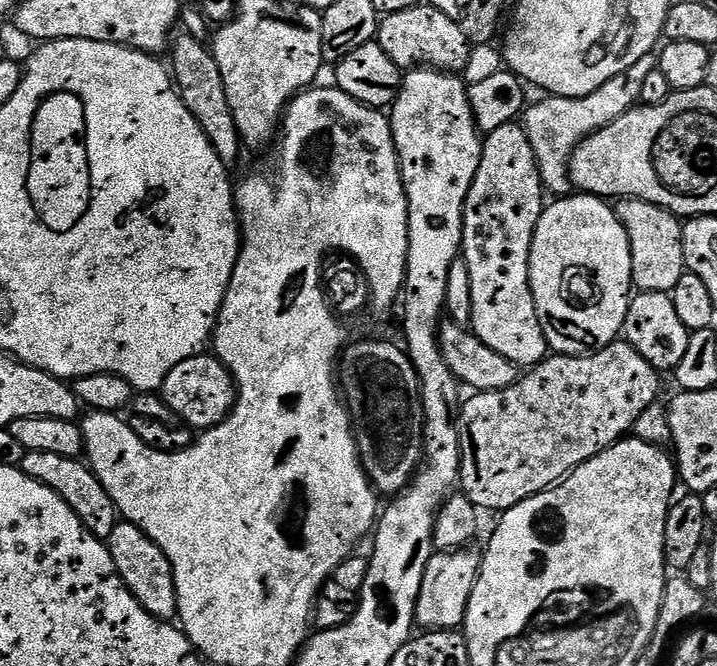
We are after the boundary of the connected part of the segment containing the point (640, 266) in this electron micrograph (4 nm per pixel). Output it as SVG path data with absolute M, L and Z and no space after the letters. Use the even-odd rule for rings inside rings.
M621 199L614 211L630 242L633 285L641 292L672 293L674 286L678 286L678 278L682 278L686 270L681 221L665 208L659 208L645 200Z

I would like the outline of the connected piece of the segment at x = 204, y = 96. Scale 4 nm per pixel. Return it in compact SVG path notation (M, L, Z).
M187 34L178 36L170 44L170 53L172 52L170 75L176 90L180 93L186 110L194 114L206 138L210 138L210 146L214 146L218 158L222 158L222 162L226 165L235 166L240 160L242 137L236 129L234 114L230 114L230 102L226 99L226 86L222 86L222 73L215 62L215 56L205 41Z

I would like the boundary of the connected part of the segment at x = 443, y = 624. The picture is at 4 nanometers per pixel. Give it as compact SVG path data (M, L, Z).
M465 546L455 551L433 551L422 574L422 590L416 599L416 622L424 630L456 630L464 623L470 594L480 573L481 553Z

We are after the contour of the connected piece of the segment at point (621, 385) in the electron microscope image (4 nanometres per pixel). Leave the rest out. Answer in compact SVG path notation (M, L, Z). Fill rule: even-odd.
M617 342L597 352L591 352L589 356L549 355L531 370L525 371L520 379L510 387L494 390L493 392L476 392L472 394L469 400L467 397L463 401L462 407L458 412L458 423L460 426L459 483L462 485L463 495L468 497L469 502L477 510L493 508L496 514L502 514L507 508L518 506L518 502L522 502L534 494L544 492L548 488L559 484L579 464L594 458L602 450L606 450L610 445L616 443L617 440L627 437L632 432L634 422L638 422L638 414L642 414L642 410L646 410L646 406L657 403L661 399L660 380L662 380L661 373L657 372L654 366L650 366L650 362L646 362L646 358L642 358L642 354L638 354L638 350L634 350L626 342Z

